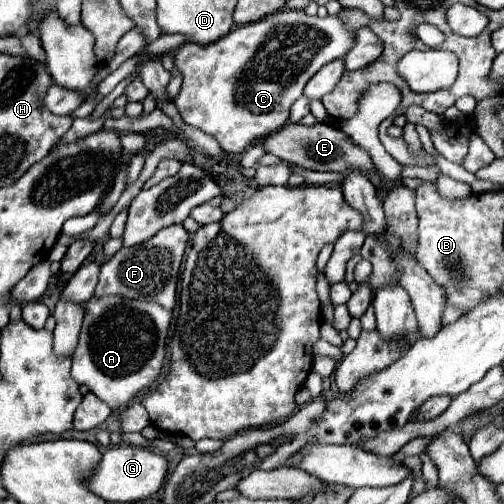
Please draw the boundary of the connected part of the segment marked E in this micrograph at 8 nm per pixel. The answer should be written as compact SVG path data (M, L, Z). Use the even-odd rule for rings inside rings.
M301 123L285 125L281 131L265 137L261 143L267 149L267 153L273 153L283 161L289 161L293 165L299 165L311 171L345 171L349 167L355 167L359 171L369 171L375 167L363 149L359 149L337 127L327 123L315 123L313 127L303 127Z

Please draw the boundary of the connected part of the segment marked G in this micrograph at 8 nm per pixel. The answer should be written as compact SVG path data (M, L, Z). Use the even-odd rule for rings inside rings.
M113 445L103 453L97 467L83 479L83 483L91 493L95 493L107 503L129 503L129 501L147 499L149 495L159 491L159 487L163 485L165 473L167 473L165 457L135 445L129 445L129 447Z

